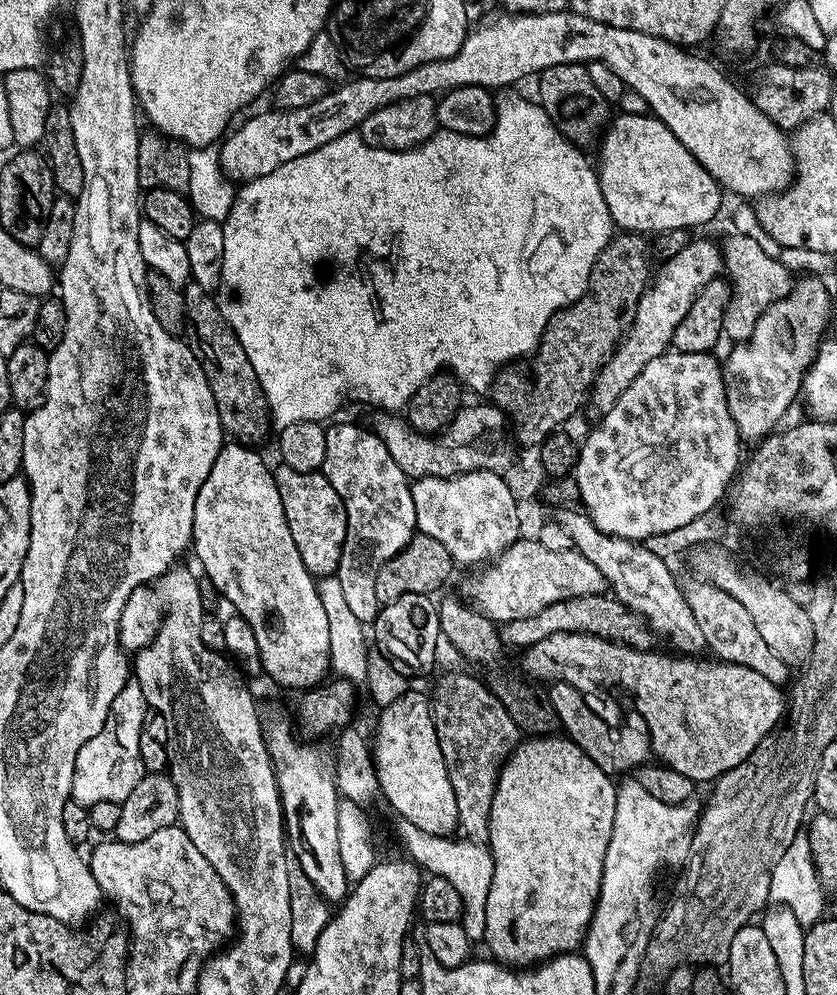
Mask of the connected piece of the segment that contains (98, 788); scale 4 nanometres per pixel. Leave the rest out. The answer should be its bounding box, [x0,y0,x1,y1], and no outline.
[71,682,148,806]

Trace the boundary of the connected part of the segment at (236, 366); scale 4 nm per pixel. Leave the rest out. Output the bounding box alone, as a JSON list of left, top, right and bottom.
[182,282,270,446]

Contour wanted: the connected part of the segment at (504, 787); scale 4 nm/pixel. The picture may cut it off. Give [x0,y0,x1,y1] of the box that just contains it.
[483,735,617,970]

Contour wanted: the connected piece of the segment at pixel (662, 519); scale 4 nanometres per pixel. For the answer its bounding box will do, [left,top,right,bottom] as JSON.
[574,350,742,542]

